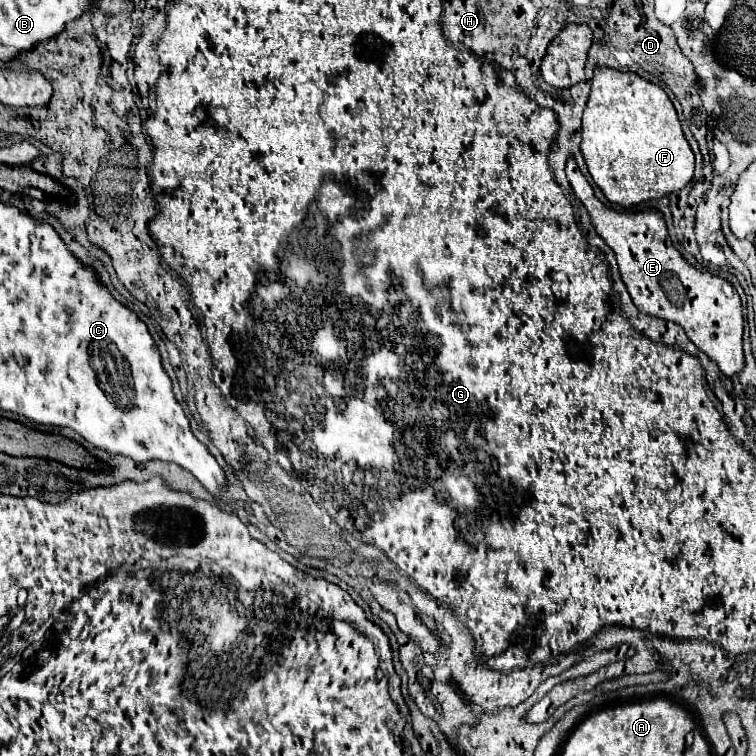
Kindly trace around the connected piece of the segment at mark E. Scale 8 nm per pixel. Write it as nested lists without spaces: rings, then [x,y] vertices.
[[[568,157],[566,175],[576,197],[588,209],[588,215],[598,235],[616,253],[620,275],[638,311],[678,323],[686,331],[690,341],[700,351],[704,351],[712,361],[718,363],[724,375],[732,377],[740,373],[744,367],[742,307],[736,289],[728,285],[728,281],[722,277],[698,271],[674,249],[660,211],[646,209],[638,211],[636,215],[618,215],[614,209],[598,201],[594,189],[590,187],[586,177],[578,171],[574,157]]]

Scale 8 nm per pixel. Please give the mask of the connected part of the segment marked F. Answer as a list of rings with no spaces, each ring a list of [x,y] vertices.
[[[596,67],[592,77],[592,91],[582,117],[582,155],[596,185],[604,191],[606,199],[632,207],[642,201],[660,199],[674,191],[684,189],[694,177],[694,153],[682,133],[678,113],[670,97],[654,83],[638,77],[630,71],[618,71],[612,67]]]

